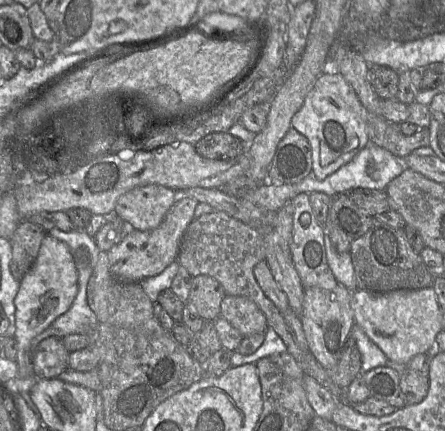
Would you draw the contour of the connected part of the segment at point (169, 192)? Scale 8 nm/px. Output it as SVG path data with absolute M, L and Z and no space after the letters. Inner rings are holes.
M149 184L133 188L119 197L114 214L134 229L147 231L157 228L175 203L175 190Z

